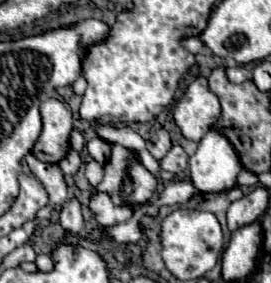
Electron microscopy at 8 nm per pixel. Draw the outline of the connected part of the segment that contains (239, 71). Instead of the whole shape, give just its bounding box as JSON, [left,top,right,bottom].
[227,67,251,83]

